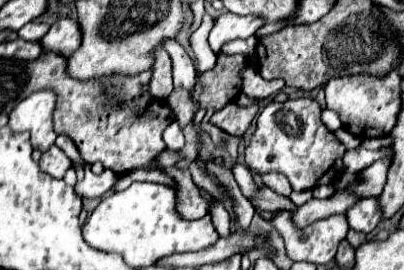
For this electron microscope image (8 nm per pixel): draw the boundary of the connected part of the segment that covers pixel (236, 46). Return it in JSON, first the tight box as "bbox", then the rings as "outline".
{"bbox":[221,37,257,57],"outline":[[[249,37],[245,41],[231,41],[231,43],[225,43],[221,47],[223,53],[241,53],[245,57],[251,57],[255,53],[255,45],[257,45],[257,39],[255,37]]]}

